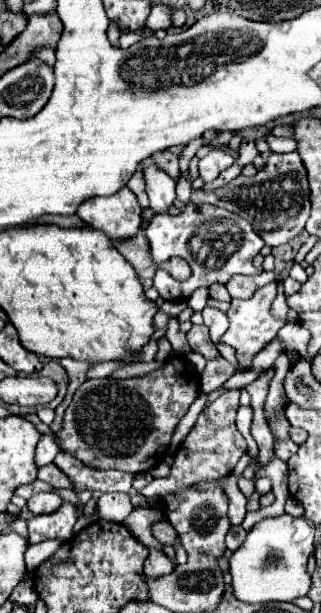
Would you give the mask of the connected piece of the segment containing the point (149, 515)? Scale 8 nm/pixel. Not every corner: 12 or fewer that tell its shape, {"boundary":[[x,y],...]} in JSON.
{"boundary":[[135,508],[125,526],[147,546],[163,552],[151,524],[163,514],[155,508]]}

